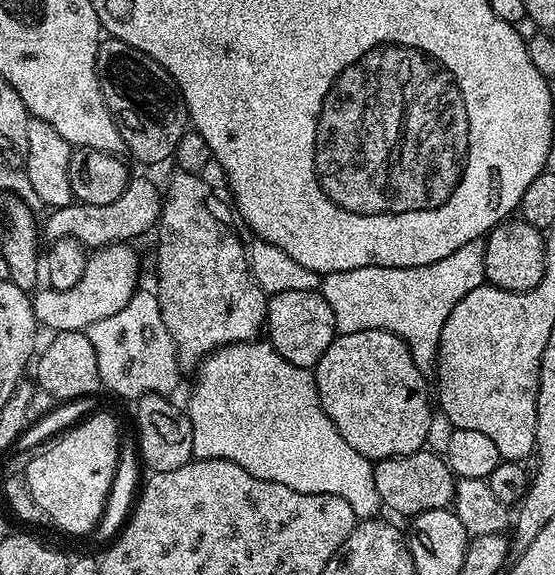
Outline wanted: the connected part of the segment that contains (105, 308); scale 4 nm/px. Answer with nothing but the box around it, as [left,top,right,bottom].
[32,244,140,332]

